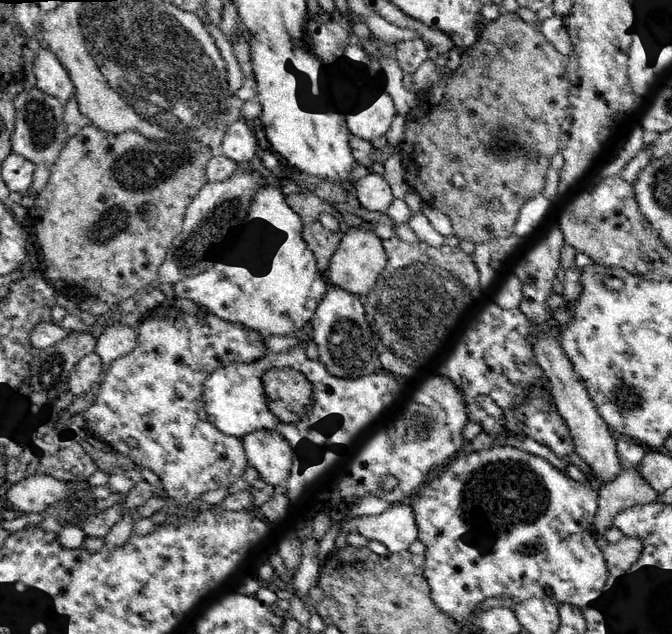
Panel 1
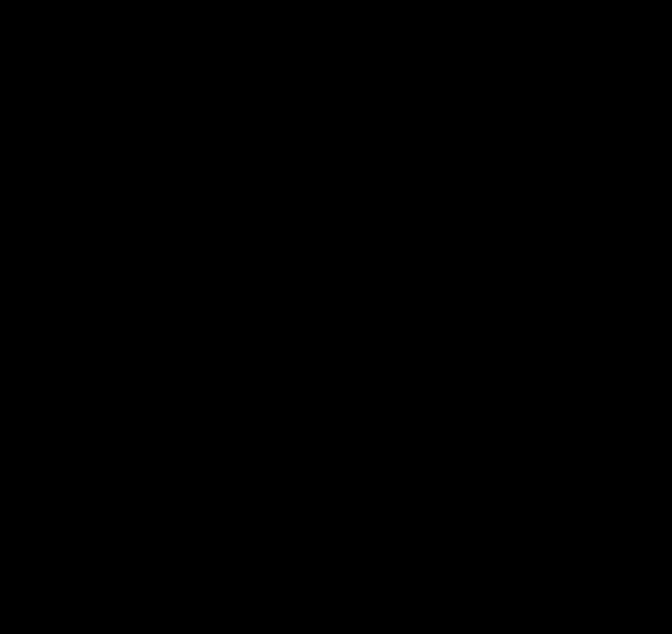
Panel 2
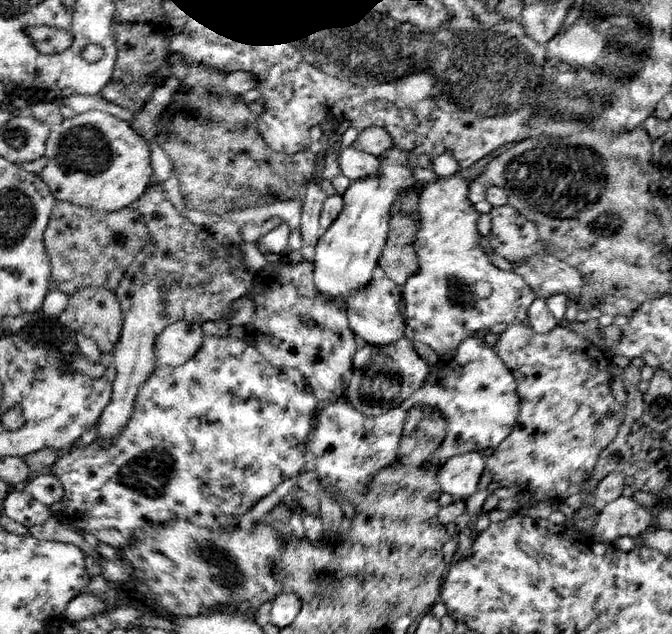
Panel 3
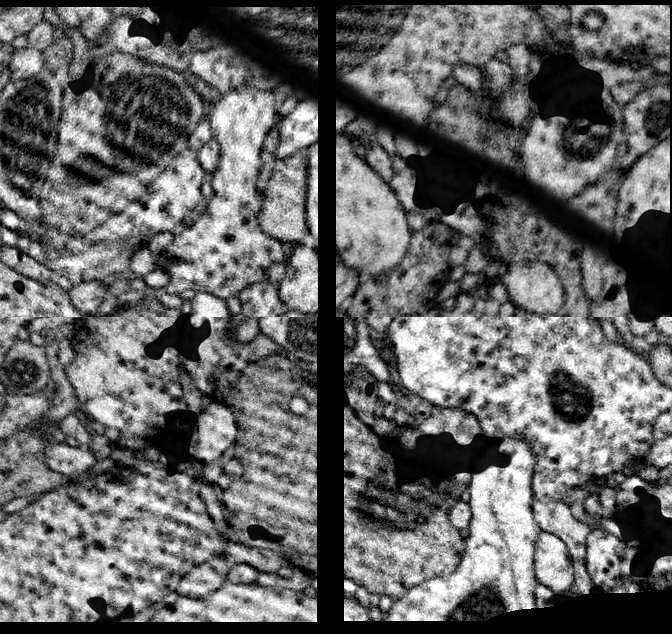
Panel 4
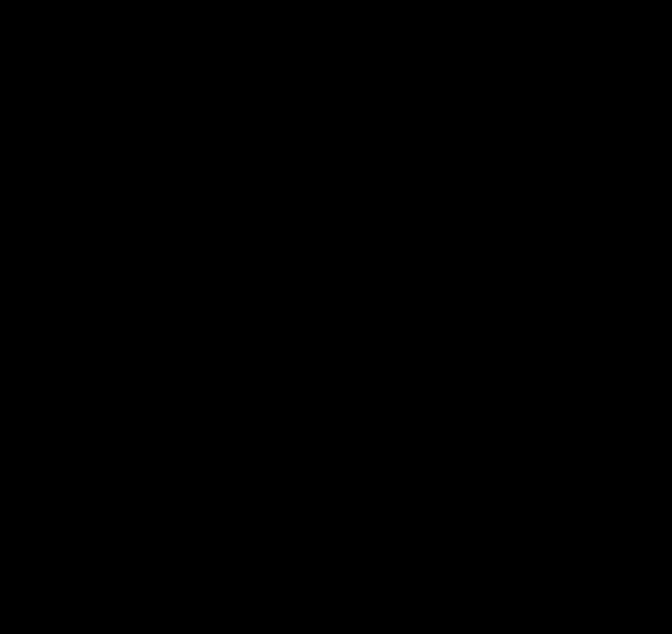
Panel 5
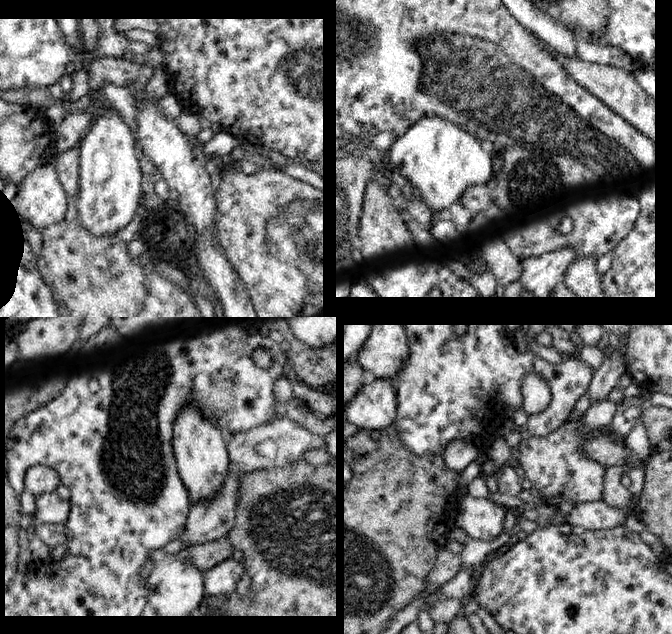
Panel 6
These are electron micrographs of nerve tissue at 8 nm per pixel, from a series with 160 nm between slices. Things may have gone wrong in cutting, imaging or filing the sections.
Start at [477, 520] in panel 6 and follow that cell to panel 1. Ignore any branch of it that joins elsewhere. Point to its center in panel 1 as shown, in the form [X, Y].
[267, 452]

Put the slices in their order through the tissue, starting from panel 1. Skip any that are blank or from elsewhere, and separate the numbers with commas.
1, 3, 4, 6

